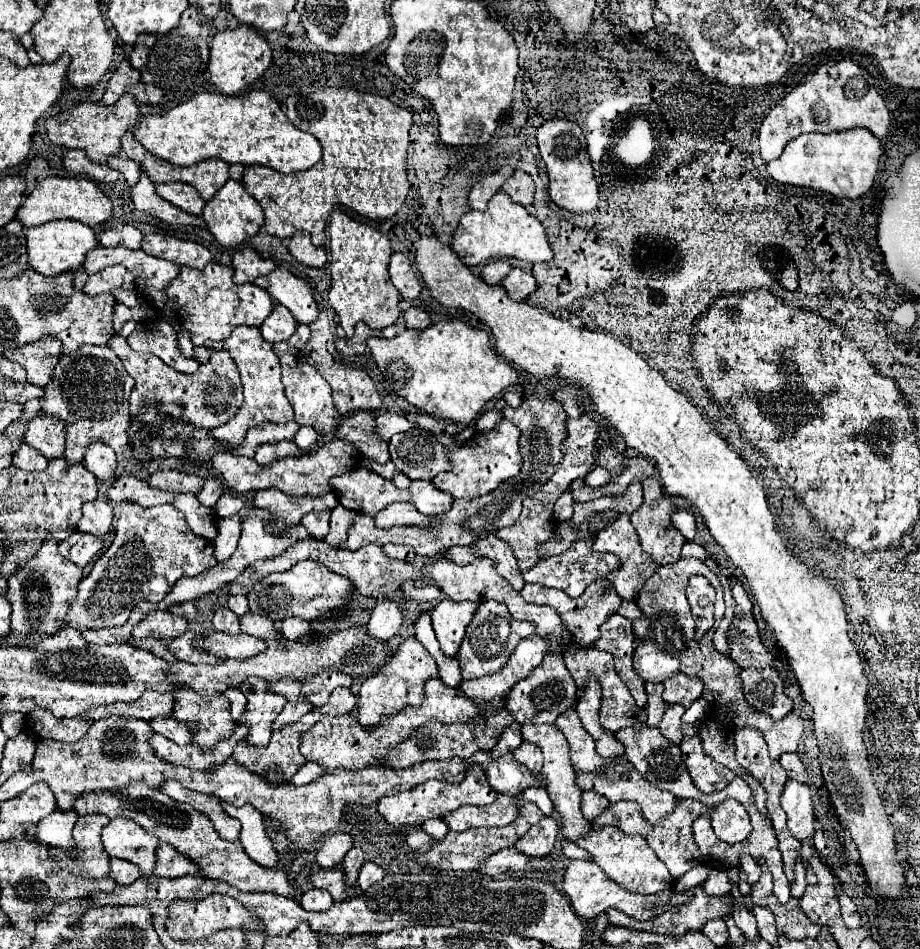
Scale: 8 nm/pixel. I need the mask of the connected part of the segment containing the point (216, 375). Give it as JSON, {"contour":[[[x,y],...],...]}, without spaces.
{"contour":[[[112,336],[112,340],[108,344],[118,354],[126,372],[136,382],[132,388],[132,394],[130,394],[130,414],[132,416],[136,416],[140,412],[144,402],[158,400],[158,402],[162,402],[162,410],[168,416],[186,420],[186,422],[194,424],[196,428],[212,430],[212,428],[226,424],[230,418],[234,418],[242,406],[240,376],[238,376],[234,360],[224,350],[214,352],[212,358],[206,364],[200,364],[200,368],[194,374],[182,374],[182,372],[176,372],[170,366],[166,366],[158,356],[136,352],[136,350],[128,348],[126,338],[122,338],[122,336]]]}

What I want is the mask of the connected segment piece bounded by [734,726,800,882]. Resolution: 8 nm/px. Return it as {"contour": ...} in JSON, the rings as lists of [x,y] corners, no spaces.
{"contour":[[[744,726],[740,730],[734,730],[734,744],[736,744],[736,760],[738,764],[742,764],[744,768],[750,770],[750,774],[764,786],[766,794],[768,794],[768,800],[766,800],[766,808],[768,808],[768,814],[770,814],[770,820],[772,820],[772,826],[776,830],[776,836],[778,836],[778,848],[782,852],[782,860],[784,860],[784,866],[786,866],[786,876],[788,880],[792,882],[794,880],[794,874],[792,874],[792,864],[796,860],[796,848],[800,846],[800,842],[792,842],[792,836],[788,832],[788,826],[786,826],[786,816],[782,812],[782,806],[780,806],[780,796],[784,792],[784,782],[788,780],[784,768],[780,764],[776,764],[776,760],[772,760],[768,756],[768,746],[764,742],[764,734],[752,726]]]}

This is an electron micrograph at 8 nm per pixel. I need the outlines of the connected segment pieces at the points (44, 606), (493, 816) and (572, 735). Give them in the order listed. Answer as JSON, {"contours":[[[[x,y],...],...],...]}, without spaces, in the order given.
{"contours":[[[[46,538],[38,552],[30,558],[30,560],[24,560],[18,570],[8,578],[8,590],[4,592],[4,596],[10,600],[12,604],[12,636],[6,636],[6,644],[8,646],[32,646],[32,644],[38,644],[44,636],[50,636],[54,634],[60,626],[62,626],[62,620],[66,616],[66,610],[68,610],[68,604],[76,598],[76,588],[78,588],[78,582],[82,580],[82,570],[72,564],[70,560],[66,560],[60,552],[58,552],[58,544],[56,540],[52,538]]],[[[498,794],[498,798],[488,806],[460,806],[444,816],[444,822],[454,832],[464,832],[468,828],[480,826],[506,826],[518,816],[518,796]]],[[[568,708],[564,714],[560,714],[554,722],[566,736],[570,744],[570,760],[576,772],[600,772],[600,768],[608,768],[612,760],[626,762],[624,756],[616,758],[604,758],[596,752],[592,736],[582,728],[580,718],[576,716],[574,708]]]]}

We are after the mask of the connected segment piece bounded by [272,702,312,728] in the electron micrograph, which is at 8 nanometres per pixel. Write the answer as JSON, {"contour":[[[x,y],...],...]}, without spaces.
{"contour":[[[288,702],[288,704],[284,706],[284,710],[278,714],[278,718],[274,720],[274,726],[272,726],[272,728],[282,728],[282,726],[286,726],[286,724],[292,724],[292,722],[296,722],[302,714],[306,714],[306,712],[310,712],[310,710],[312,710],[312,704],[310,704],[310,702],[298,702],[298,704]]]}

